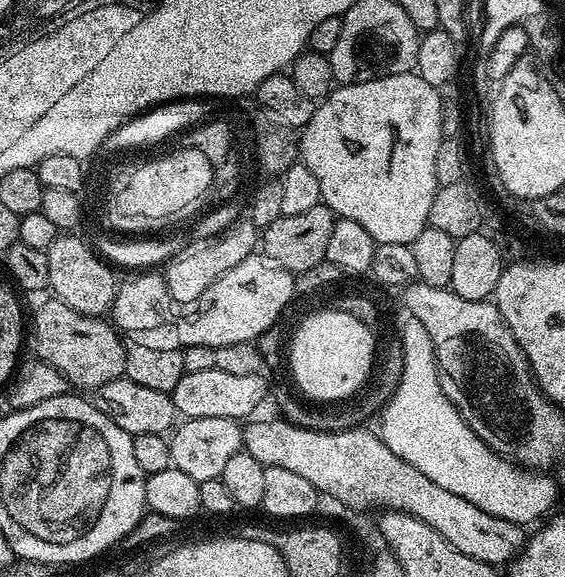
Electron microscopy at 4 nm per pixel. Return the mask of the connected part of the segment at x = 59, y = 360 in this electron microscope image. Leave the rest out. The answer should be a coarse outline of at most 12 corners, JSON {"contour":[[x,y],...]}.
{"contour":[[48,298],[34,355],[72,387],[125,374],[112,323]]}

